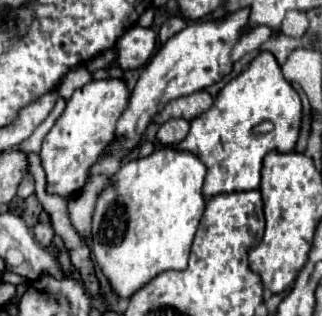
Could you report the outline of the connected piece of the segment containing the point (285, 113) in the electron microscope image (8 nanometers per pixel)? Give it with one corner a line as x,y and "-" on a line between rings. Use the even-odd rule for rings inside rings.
260,52
250,66
232,78
208,112
196,116
190,124
186,140
176,148
194,152
208,168
204,182
204,196
212,198
224,192
256,190
262,178
262,160
268,152
292,152
302,128
302,102
292,84
282,76
282,68
272,52
-
270,120
274,130
268,134
254,134
254,128

